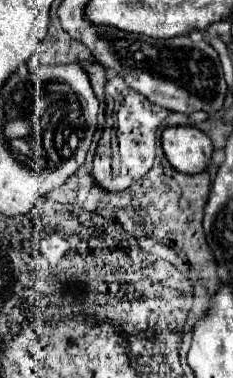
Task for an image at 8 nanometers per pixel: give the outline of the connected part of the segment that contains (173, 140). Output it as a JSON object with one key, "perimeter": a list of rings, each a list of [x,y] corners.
{"perimeter":[[[167,126],[161,132],[161,146],[165,158],[179,172],[199,172],[211,162],[213,144],[209,136],[197,126]]]}

